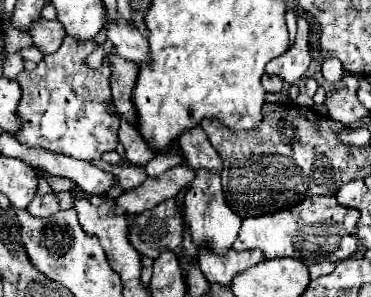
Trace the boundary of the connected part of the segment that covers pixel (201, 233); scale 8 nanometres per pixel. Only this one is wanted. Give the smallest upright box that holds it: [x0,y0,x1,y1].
[184,169,242,253]

